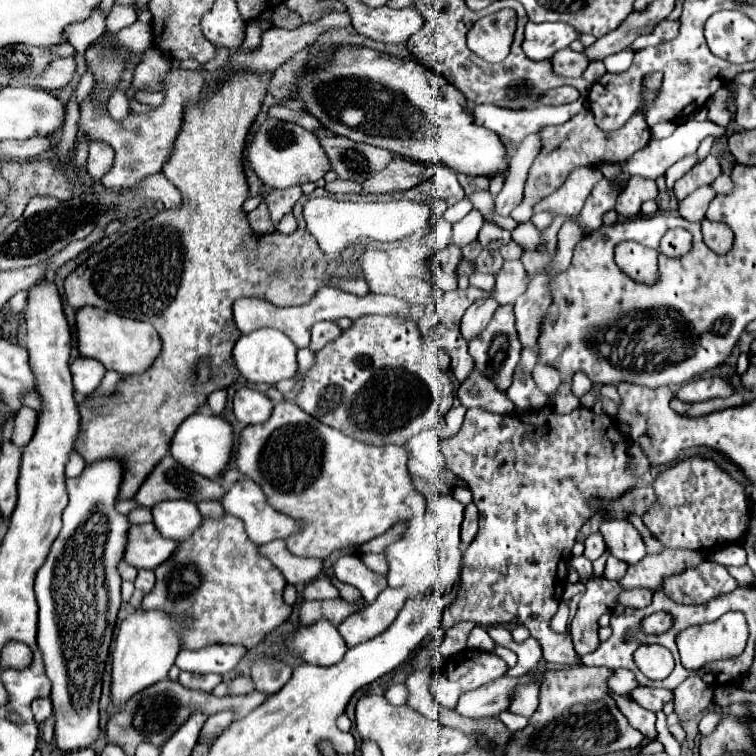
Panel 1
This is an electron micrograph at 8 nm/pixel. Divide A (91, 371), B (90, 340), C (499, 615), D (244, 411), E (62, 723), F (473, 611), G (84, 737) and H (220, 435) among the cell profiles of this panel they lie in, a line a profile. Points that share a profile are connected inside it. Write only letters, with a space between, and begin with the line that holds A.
A
B
C F
D
E G
H

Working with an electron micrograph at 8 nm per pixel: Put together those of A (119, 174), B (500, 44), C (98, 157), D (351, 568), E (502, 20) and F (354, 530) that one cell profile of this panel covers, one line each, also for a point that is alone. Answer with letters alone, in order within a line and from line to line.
A
B E
C
D
F

